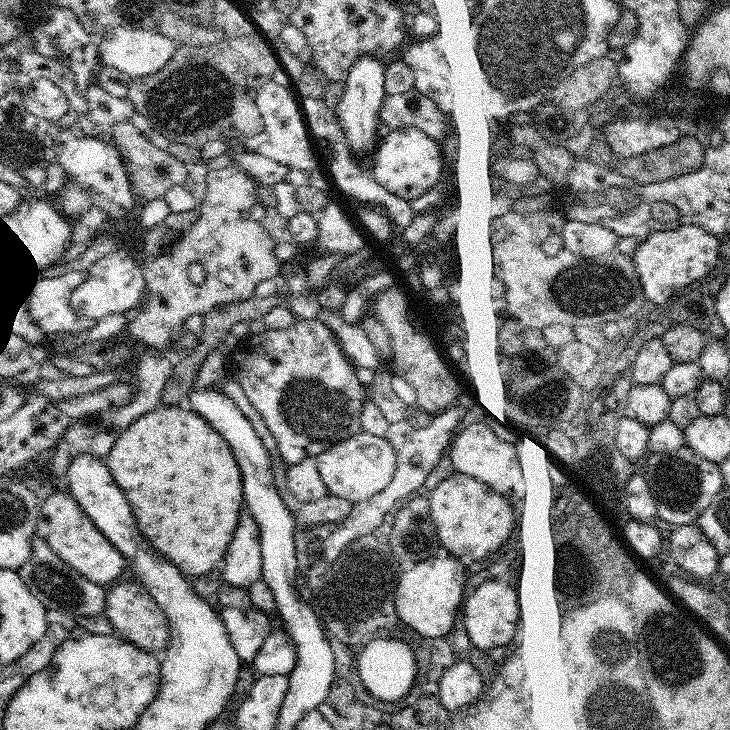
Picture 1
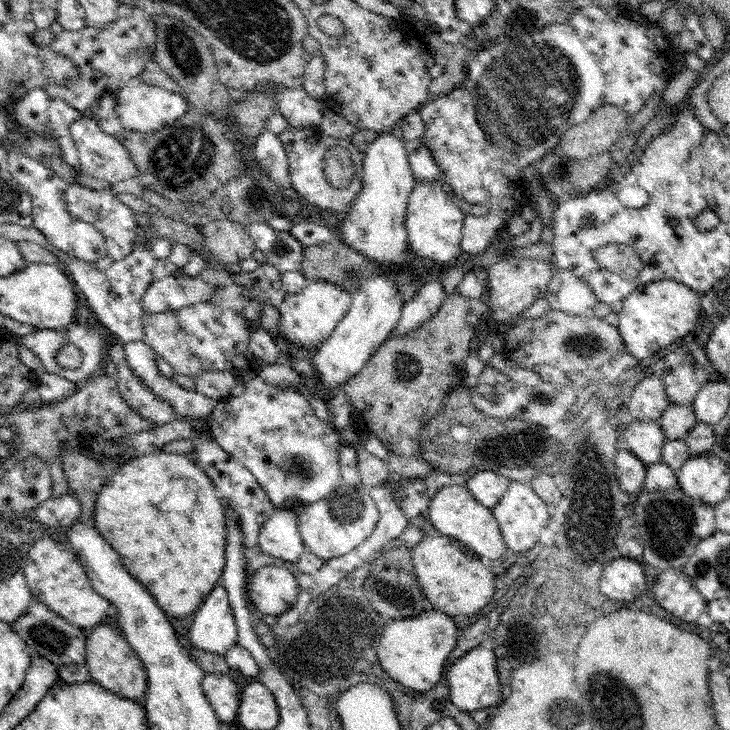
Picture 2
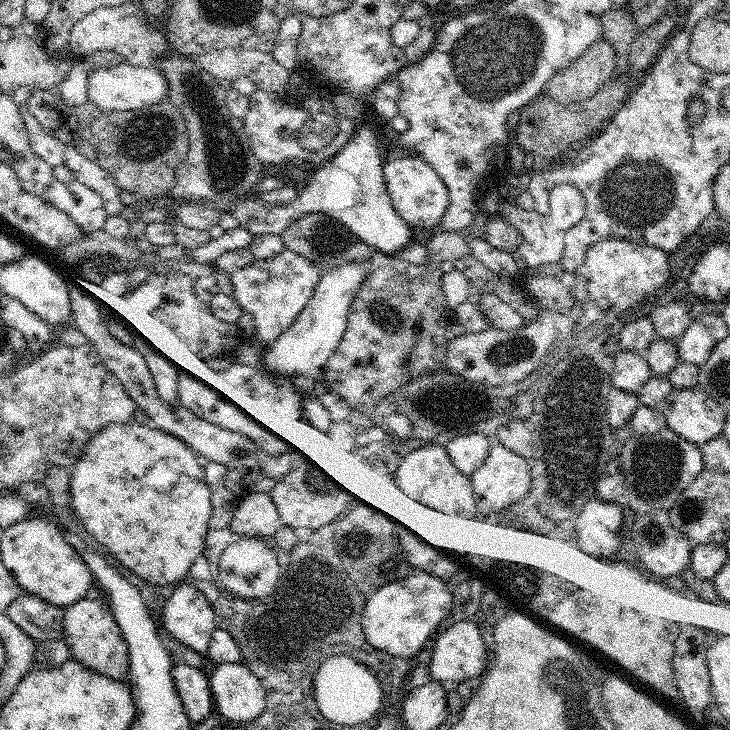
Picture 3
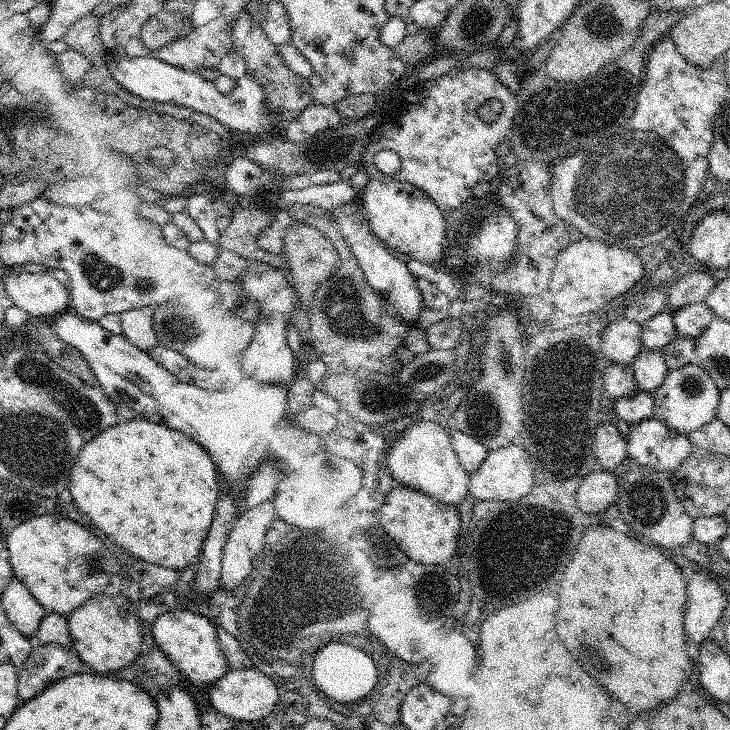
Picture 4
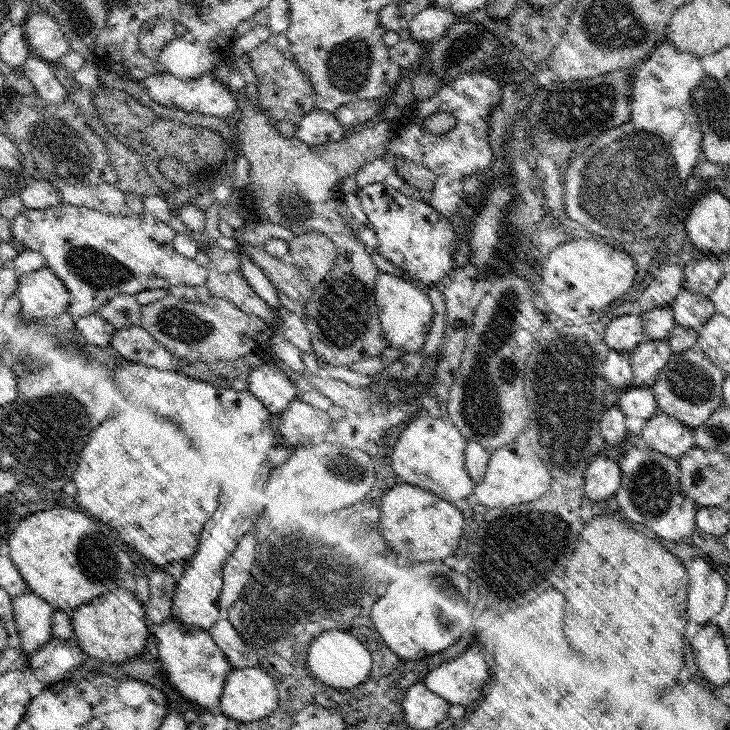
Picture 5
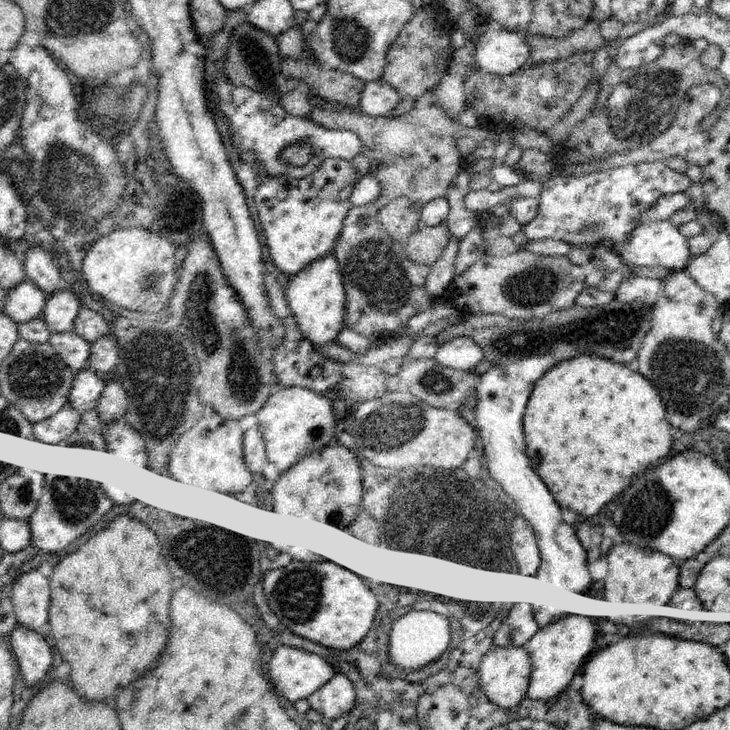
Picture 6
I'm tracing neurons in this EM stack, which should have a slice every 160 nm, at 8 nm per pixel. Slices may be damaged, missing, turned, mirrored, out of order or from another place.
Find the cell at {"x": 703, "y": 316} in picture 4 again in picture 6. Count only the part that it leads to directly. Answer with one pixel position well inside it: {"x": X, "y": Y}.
{"x": 24, "y": 302}

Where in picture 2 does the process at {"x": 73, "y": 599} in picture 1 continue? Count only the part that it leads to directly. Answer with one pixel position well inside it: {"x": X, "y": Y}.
{"x": 48, "y": 635}

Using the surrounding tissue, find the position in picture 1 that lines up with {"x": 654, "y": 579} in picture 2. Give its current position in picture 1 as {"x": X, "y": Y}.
{"x": 670, "y": 527}

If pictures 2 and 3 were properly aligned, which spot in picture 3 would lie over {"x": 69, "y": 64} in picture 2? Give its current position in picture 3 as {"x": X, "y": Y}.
{"x": 29, "y": 48}

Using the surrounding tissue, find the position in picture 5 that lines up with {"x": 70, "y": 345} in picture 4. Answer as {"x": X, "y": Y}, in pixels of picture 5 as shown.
{"x": 58, "y": 336}

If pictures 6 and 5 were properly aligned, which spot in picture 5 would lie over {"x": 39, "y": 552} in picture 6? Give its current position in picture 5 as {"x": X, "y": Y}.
{"x": 693, "y": 528}

